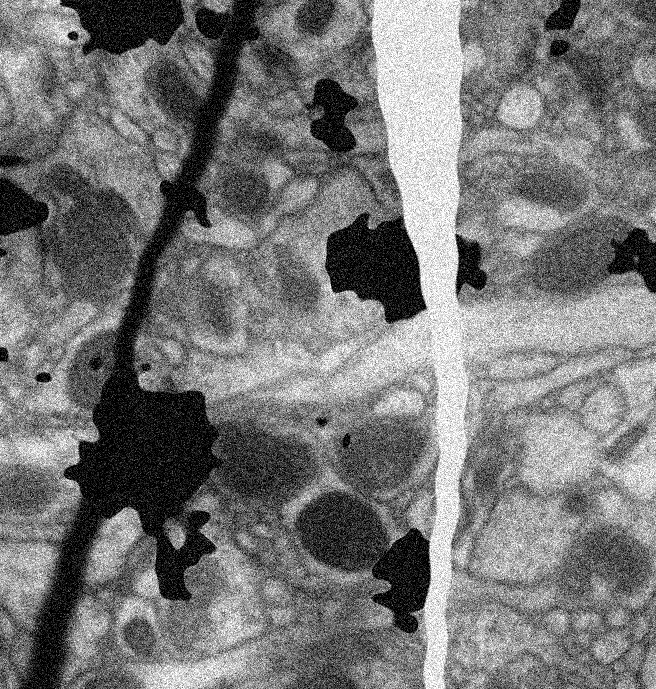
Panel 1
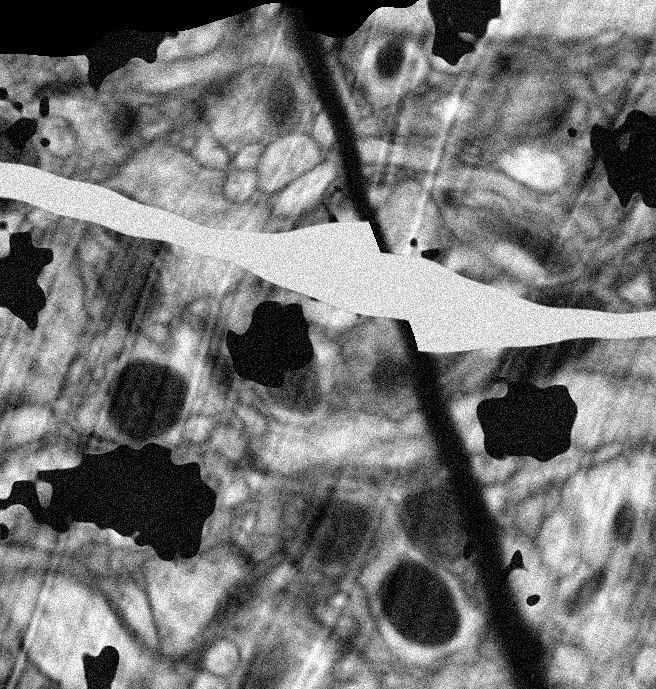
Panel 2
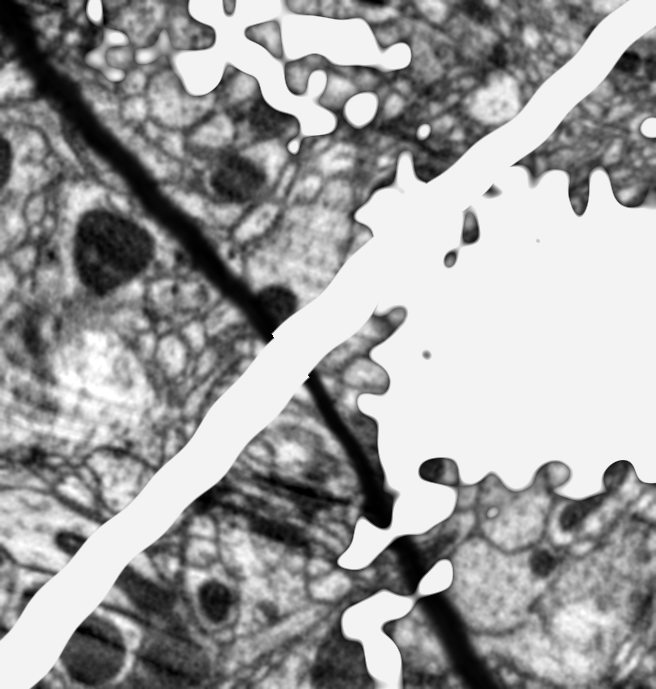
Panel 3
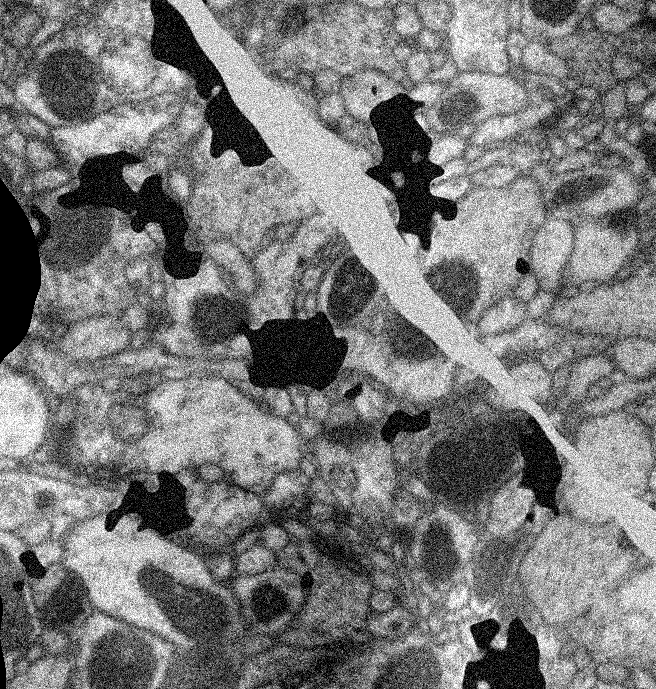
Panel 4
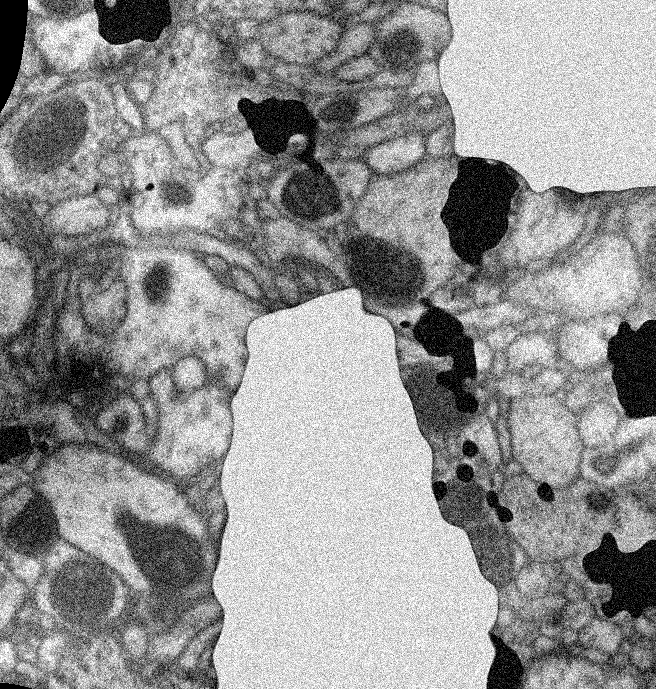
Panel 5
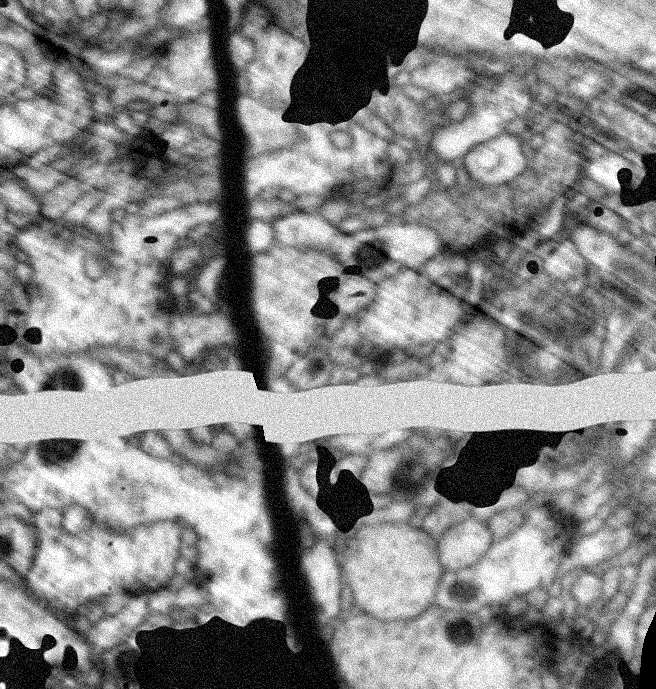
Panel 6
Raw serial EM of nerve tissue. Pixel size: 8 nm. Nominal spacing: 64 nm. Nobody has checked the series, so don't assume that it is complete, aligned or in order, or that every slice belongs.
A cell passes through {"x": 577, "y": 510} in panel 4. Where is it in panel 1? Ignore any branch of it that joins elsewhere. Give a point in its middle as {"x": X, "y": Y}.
{"x": 558, "y": 455}

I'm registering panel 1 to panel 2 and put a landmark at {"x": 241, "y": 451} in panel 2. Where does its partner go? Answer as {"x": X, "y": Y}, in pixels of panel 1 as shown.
{"x": 161, "y": 384}

